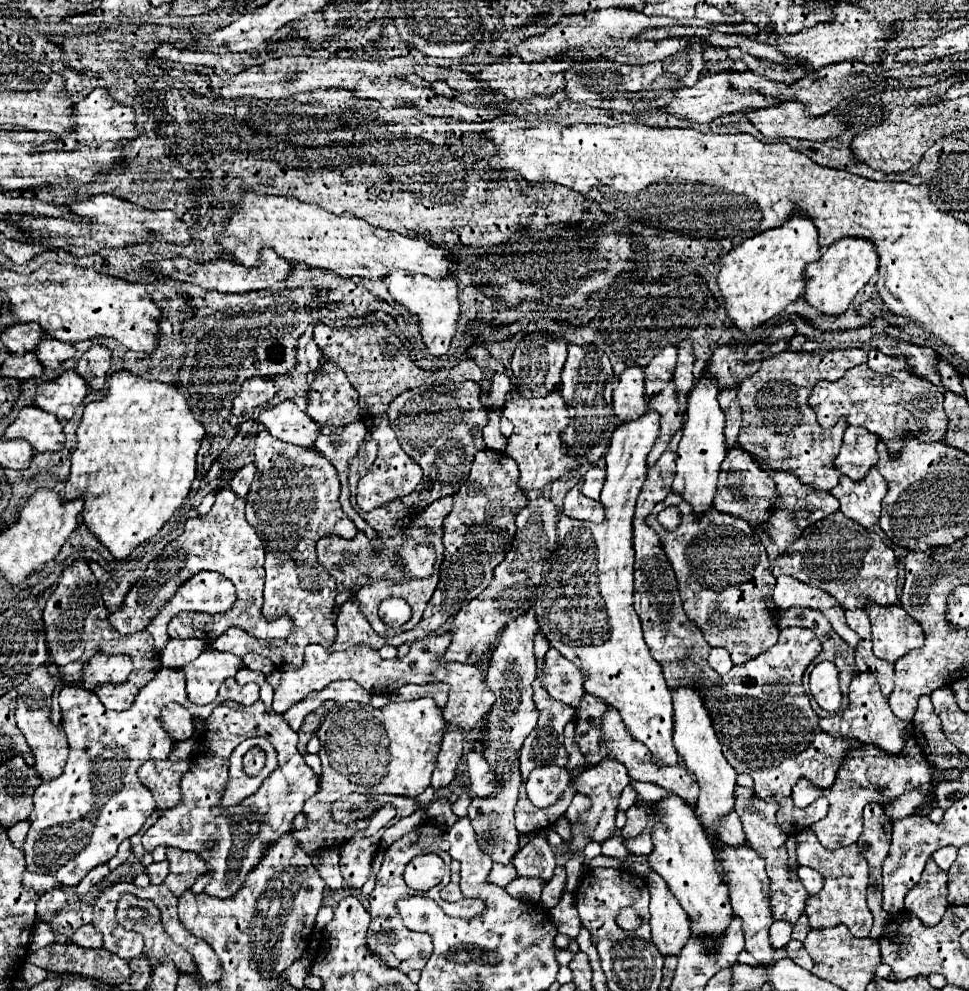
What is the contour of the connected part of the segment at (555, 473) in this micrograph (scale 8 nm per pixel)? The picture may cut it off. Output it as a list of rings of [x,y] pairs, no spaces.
[[[552,391],[550,395],[540,397],[540,399],[526,399],[520,393],[512,393],[502,415],[506,419],[510,419],[510,423],[514,425],[514,431],[506,445],[506,455],[518,463],[518,469],[520,469],[518,487],[522,491],[542,489],[544,485],[552,483],[554,479],[578,471],[574,467],[576,459],[568,457],[568,449],[560,441],[560,431],[570,421],[560,391]]]

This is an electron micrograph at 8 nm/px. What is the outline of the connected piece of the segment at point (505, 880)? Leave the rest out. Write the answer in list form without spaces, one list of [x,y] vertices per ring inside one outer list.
[[[494,863],[487,880],[494,885],[506,887],[514,879],[514,873],[516,873],[516,867],[512,867],[512,863],[508,865]]]

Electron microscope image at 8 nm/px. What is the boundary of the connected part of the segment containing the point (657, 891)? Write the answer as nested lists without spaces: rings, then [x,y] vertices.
[[[650,873],[648,879],[650,889],[650,927],[652,927],[652,939],[658,951],[668,955],[678,955],[686,941],[690,939],[690,923],[674,895],[670,895],[670,889],[666,887],[664,879],[658,877],[658,873]]]

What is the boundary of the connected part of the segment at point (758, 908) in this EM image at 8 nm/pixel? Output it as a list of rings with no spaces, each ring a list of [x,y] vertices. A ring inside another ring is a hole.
[[[722,845],[718,851],[718,861],[720,861],[720,875],[722,881],[728,885],[728,895],[730,903],[734,909],[734,915],[742,919],[744,935],[746,935],[746,951],[756,957],[762,965],[770,965],[774,957],[774,949],[768,939],[768,929],[770,923],[774,923],[772,913],[770,913],[770,881],[766,875],[764,859],[754,853],[752,847],[742,845],[742,847],[730,847]]]

